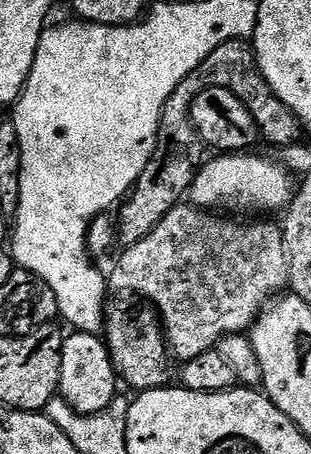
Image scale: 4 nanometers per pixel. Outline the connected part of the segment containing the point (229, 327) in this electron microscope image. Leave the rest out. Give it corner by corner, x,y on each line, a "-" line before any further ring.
181,205
175,207
170,213
166,213
164,220
150,232
142,241
131,244
125,255
121,257
116,272
110,275
111,282
116,283
124,291
133,291
136,295
145,295
147,302
158,312
161,323
164,324
164,334
168,340
171,354
177,360
187,361
196,359
200,355
213,350
220,340
226,335
239,335
247,332
260,318
262,312
269,306
270,301
275,300
283,287
287,288
290,283
290,261
288,260
288,247
284,244
284,229
279,222
276,223
235,223
235,218
219,219
219,214
211,210
201,210
193,205

